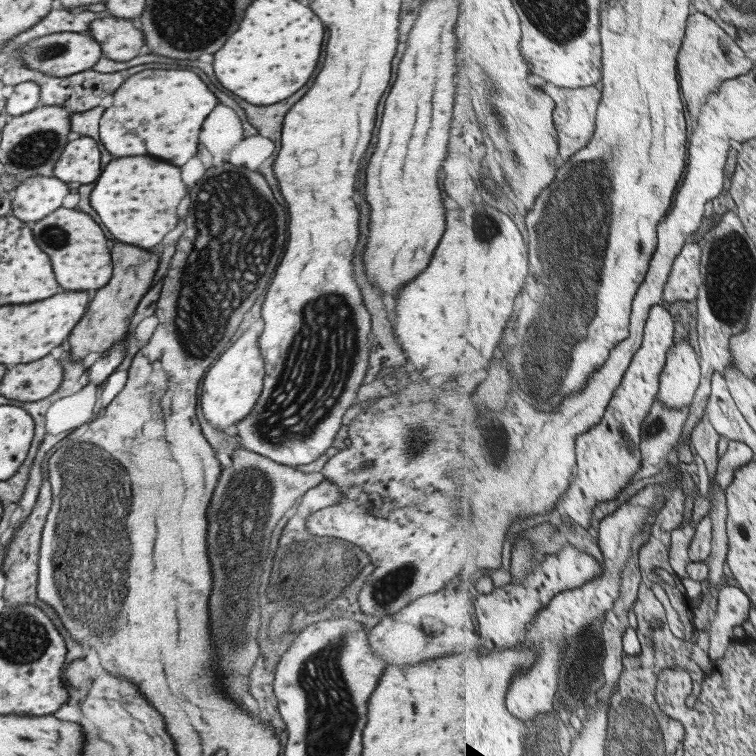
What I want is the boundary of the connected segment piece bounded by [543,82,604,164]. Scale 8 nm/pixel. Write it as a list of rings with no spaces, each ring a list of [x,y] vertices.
[[[547,82],[543,88],[557,101],[555,120],[561,140],[561,155],[564,164],[568,164],[573,156],[584,150],[592,142],[596,134],[596,122],[598,122],[598,108],[602,102],[602,86],[585,86],[584,88],[562,88],[557,84]]]

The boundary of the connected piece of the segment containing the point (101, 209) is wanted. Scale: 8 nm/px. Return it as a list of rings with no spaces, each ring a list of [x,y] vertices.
[[[124,156],[112,160],[94,184],[90,204],[98,212],[104,226],[126,244],[154,248],[178,222],[176,208],[186,196],[180,168],[146,156]]]

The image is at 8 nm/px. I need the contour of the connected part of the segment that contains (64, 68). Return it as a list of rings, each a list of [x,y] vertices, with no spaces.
[[[62,31],[34,38],[20,50],[20,59],[32,70],[39,70],[50,76],[65,77],[92,69],[103,53],[101,44],[88,32]]]

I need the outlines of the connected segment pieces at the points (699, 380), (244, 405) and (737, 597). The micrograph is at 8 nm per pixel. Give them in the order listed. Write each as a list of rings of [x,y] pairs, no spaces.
[[[688,340],[671,348],[658,400],[672,409],[691,408],[703,384],[701,356]]]
[[[253,326],[231,343],[206,371],[202,380],[202,396],[200,396],[202,413],[210,424],[214,424],[214,428],[226,434],[231,434],[237,422],[250,415],[263,389],[264,359],[255,331]]]
[[[724,584],[718,592],[718,611],[711,621],[710,658],[718,660],[727,655],[733,645],[736,628],[750,620],[753,602],[750,596],[736,586]]]

